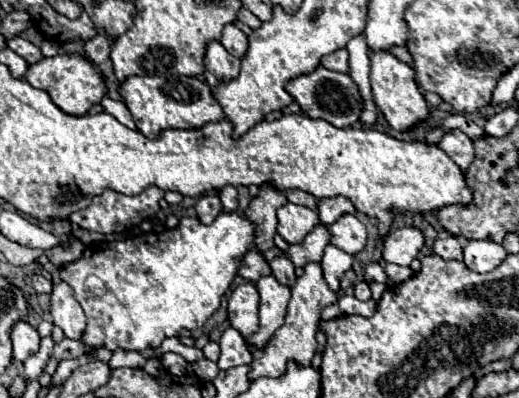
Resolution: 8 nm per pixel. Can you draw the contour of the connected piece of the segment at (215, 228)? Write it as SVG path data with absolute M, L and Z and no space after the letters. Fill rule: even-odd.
M238 210L234 214L222 212L208 226L198 218L186 216L174 230L150 232L128 240L98 242L86 246L82 258L60 268L60 278L72 286L74 296L88 318L88 326L80 340L64 338L62 342L54 344L52 358L62 362L102 346L112 352L118 348L142 352L144 348L158 348L164 338L178 336L182 330L200 328L220 308L220 300L232 284L242 256L252 250L252 236L254 224L250 224L250 220L246 220Z

